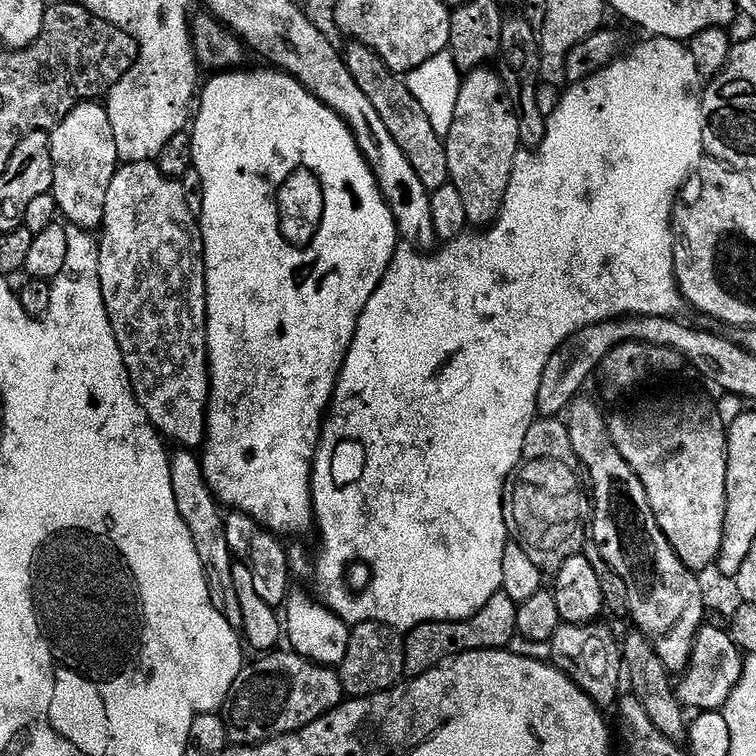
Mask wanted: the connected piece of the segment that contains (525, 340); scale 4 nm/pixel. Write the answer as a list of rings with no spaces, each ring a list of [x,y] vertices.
[[[661,36],[648,38],[645,41],[645,44],[636,44],[632,49],[629,47],[627,49],[627,52],[629,51],[628,56],[627,52],[617,56],[613,64],[598,70],[598,74],[571,85],[563,93],[558,110],[555,110],[552,116],[547,117],[546,138],[535,150],[521,150],[516,156],[516,165],[512,171],[508,193],[504,196],[499,217],[491,227],[487,230],[468,230],[472,232],[458,237],[457,240],[450,241],[444,249],[441,247],[431,254],[425,254],[412,246],[397,247],[396,253],[392,256],[392,265],[388,267],[388,272],[382,278],[378,290],[374,290],[370,302],[366,302],[366,310],[360,316],[352,345],[347,358],[344,360],[344,369],[340,372],[340,380],[336,384],[336,393],[332,396],[332,403],[326,413],[326,419],[320,434],[320,447],[317,448],[316,458],[312,463],[312,511],[315,527],[317,529],[320,527],[321,544],[320,553],[316,556],[317,593],[315,592],[315,595],[325,608],[329,608],[335,616],[342,618],[345,624],[355,626],[374,622],[384,624],[401,634],[407,634],[423,624],[446,622],[447,620],[468,620],[471,616],[476,616],[478,610],[482,610],[482,606],[486,606],[486,602],[490,602],[490,598],[494,598],[494,594],[502,589],[502,554],[510,542],[510,530],[504,521],[504,485],[507,484],[508,477],[522,463],[526,434],[532,423],[538,418],[536,410],[538,386],[542,386],[542,374],[546,370],[550,358],[573,334],[591,324],[602,324],[606,320],[631,318],[633,316],[670,316],[676,318],[681,315],[680,311],[686,308],[686,301],[681,293],[678,279],[678,244],[674,239],[674,213],[676,201],[680,191],[684,189],[685,182],[692,177],[692,173],[695,172],[696,167],[700,165],[700,161],[705,159],[706,156],[704,150],[704,101],[702,99],[706,80],[705,77],[701,76],[698,70],[698,62],[694,62],[694,54],[685,41],[671,40]]]

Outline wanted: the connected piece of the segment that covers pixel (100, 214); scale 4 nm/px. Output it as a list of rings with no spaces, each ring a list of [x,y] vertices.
[[[100,102],[82,103],[74,110],[70,110],[70,114],[66,114],[64,121],[51,129],[50,135],[52,137],[54,168],[54,182],[51,194],[56,199],[59,215],[73,229],[99,229],[104,223],[106,194],[110,191],[110,182],[114,182],[114,174],[122,163],[118,154],[118,146],[114,146],[114,129],[110,127],[107,107]]]

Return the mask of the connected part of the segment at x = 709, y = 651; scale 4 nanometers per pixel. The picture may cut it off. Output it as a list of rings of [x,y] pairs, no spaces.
[[[701,627],[692,647],[692,657],[675,685],[676,696],[685,709],[696,708],[697,713],[723,709],[734,686],[742,678],[744,656],[727,631],[720,628]]]

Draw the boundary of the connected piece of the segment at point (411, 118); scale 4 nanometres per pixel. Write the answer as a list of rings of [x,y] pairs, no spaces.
[[[349,43],[343,49],[342,55],[354,82],[370,98],[374,110],[386,122],[386,130],[394,134],[394,142],[402,146],[402,154],[410,158],[410,166],[414,166],[414,174],[422,178],[422,186],[428,188],[429,193],[436,194],[439,188],[448,188],[450,184],[450,162],[446,162],[446,146],[444,140],[437,134],[430,124],[430,118],[426,116],[422,105],[414,98],[408,89],[407,79],[397,74],[374,50],[370,50],[365,44]]]

